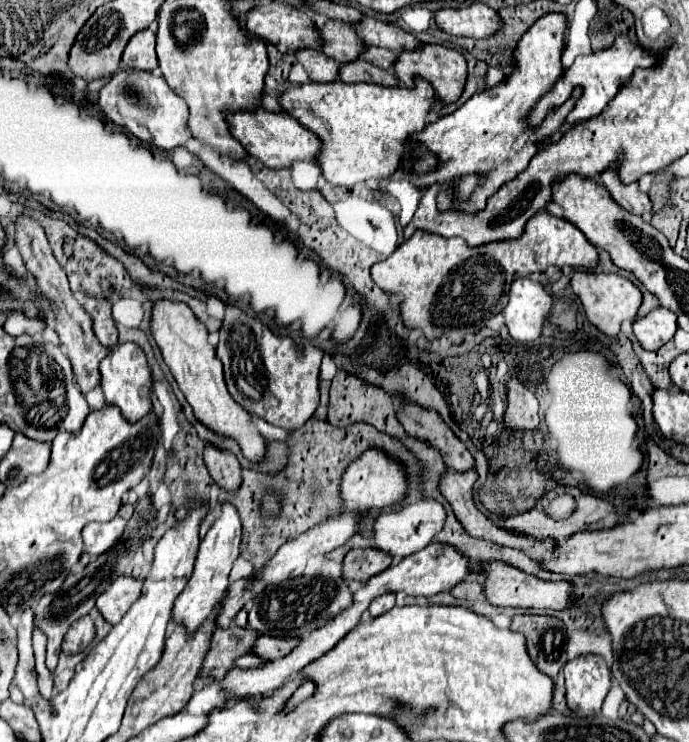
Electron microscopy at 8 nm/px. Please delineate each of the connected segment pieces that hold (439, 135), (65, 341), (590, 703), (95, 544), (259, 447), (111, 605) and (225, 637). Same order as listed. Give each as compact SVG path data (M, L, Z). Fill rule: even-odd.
M548 12L544 14L518 42L514 50L514 70L506 76L500 84L476 92L466 104L462 104L456 112L438 118L436 122L428 124L424 132L414 136L426 148L430 148L442 162L436 172L426 176L410 176L406 168L398 170L392 180L410 180L416 186L430 186L432 182L446 182L454 180L464 174L478 172L484 176L484 182L476 188L470 202L462 204L466 212L478 212L484 208L488 196L492 196L504 182L512 180L520 174L534 154L516 154L516 152L536 152L536 142L550 138L554 132L560 130L566 116L574 108L576 100L582 96L582 88L574 88L570 98L550 110L550 114L542 120L542 126L534 126L528 122L530 110L540 102L544 94L554 88L554 82L564 74L562 66L562 52L564 52L564 32L566 32L566 14Z
M22 218L16 226L16 246L20 248L22 256L24 256L24 264L28 268L30 274L26 276L18 276L12 266L6 266L6 270L24 282L34 282L34 278L38 280L38 286L42 288L42 292L50 298L54 310L56 310L56 332L62 340L62 350L64 354L70 358L74 374L76 374L76 382L80 386L80 390L86 394L88 390L92 390L94 386L100 384L100 362L108 356L110 348L104 348L102 344L98 344L98 338L94 334L92 328L92 318L84 312L84 308L80 306L80 302L74 298L70 286L68 286L68 278L64 274L64 270L60 268L60 264L56 262L56 258L52 256L52 250L48 246L46 234L42 230L42 226L30 218ZM34 276L34 278L32 278Z
M582 654L564 666L566 702L580 716L600 710L610 690L610 670L602 656Z
M116 516L110 522L92 522L82 530L82 538L84 538L84 550L96 558L98 554L106 552L106 548L112 548L116 544L116 540L122 536L126 528L126 520Z
M156 300L152 306L152 318L150 318L150 330L154 340L158 342L164 362L168 364L170 372L174 374L180 390L184 392L186 400L190 402L196 418L226 436L232 436L238 440L244 456L250 462L258 462L264 454L264 436L250 424L248 412L234 402L234 398L228 394L228 388L224 384L222 374L222 362L216 356L214 346L208 342L208 330L204 324L200 324L190 310L188 304L178 300Z
M120 576L118 580L114 580L114 584L106 592L102 592L96 600L96 606L100 608L102 616L110 624L118 624L122 616L128 612L128 608L142 594L142 584L144 580L134 576Z
M232 622L228 628L218 628L212 636L212 646L206 654L200 674L212 676L218 682L224 680L224 676L234 668L236 658L250 654L256 640L258 632L254 632L248 626L240 628Z

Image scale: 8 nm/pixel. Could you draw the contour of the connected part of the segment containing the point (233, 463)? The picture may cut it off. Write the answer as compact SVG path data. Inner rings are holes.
M208 444L204 450L204 462L206 462L210 474L214 476L214 480L218 482L218 486L222 486L224 490L238 488L242 468L240 468L238 458L232 452L220 450L220 448Z

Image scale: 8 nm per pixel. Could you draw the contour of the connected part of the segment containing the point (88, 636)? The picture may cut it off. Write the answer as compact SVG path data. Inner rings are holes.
M82 616L66 632L64 642L62 642L62 652L66 652L66 654L84 652L88 648L88 644L94 640L94 636L96 636L94 620L90 616Z

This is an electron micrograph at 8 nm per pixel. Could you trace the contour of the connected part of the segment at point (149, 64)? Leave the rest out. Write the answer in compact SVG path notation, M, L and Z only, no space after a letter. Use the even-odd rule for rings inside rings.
M148 28L142 32L136 32L130 38L130 44L126 46L126 52L122 56L122 62L130 68L138 70L154 70L158 68L158 58L156 58L156 36Z

